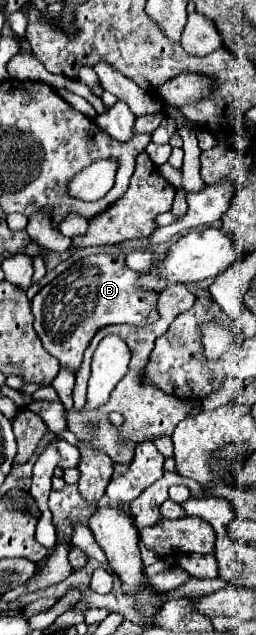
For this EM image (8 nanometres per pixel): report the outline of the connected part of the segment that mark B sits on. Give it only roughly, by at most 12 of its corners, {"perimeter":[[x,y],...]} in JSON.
{"perimeter":[[125,255],[83,257],[33,297],[35,331],[63,369],[115,323],[157,319]]}

